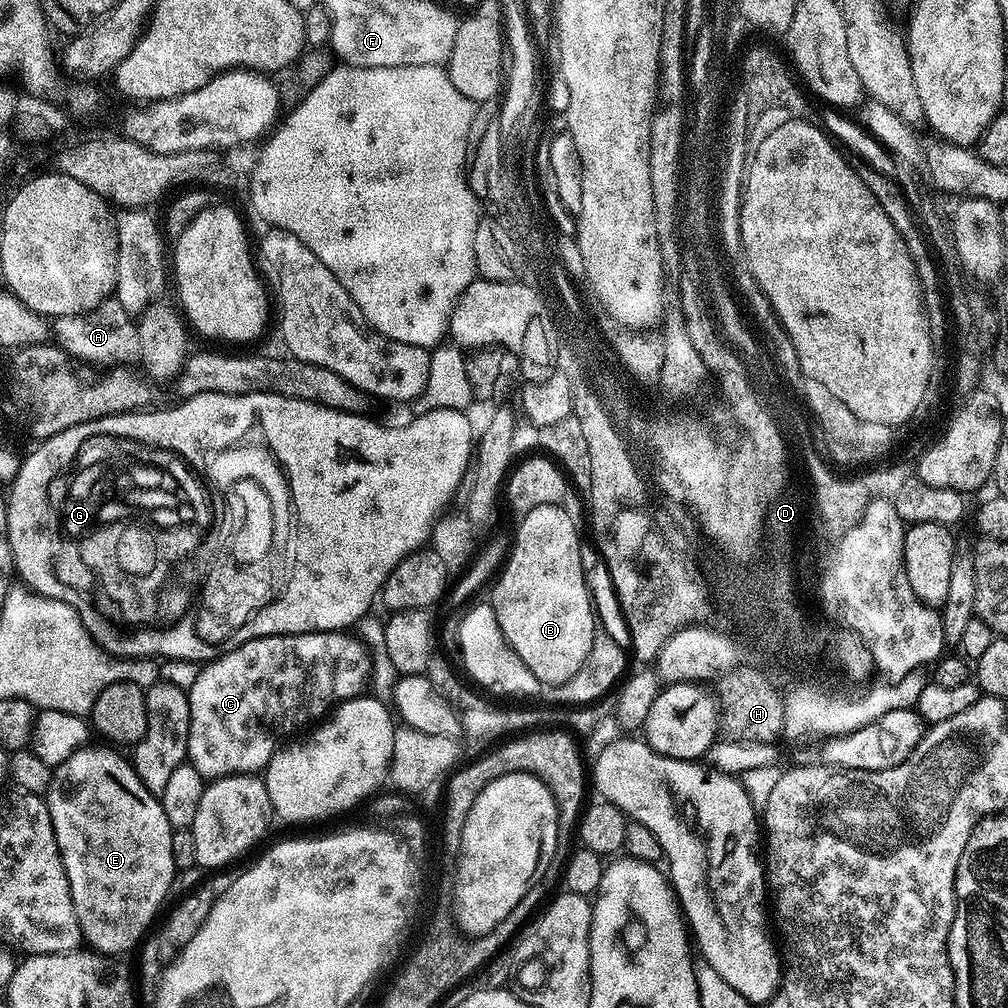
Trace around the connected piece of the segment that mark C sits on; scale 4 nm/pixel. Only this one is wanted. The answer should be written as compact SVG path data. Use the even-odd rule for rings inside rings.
M309 630L302 634L290 634L289 636L254 636L245 639L243 641L245 644L240 644L237 648L232 648L229 652L222 653L217 660L210 661L211 659L209 659L199 669L195 682L186 688L188 705L190 706L190 734L188 735L187 763L192 764L194 770L198 770L198 774L202 774L205 781L208 782L218 780L222 776L247 776L249 774L263 773L264 769L268 767L270 758L275 754L278 745L285 738L291 737L293 735L291 732L299 724L309 723L308 725L311 725L313 722L327 717L330 709L337 702L352 700L355 696L364 696L370 684L373 655L369 651L368 645L364 643L359 635L353 634L353 636L347 636L348 634L344 630Z

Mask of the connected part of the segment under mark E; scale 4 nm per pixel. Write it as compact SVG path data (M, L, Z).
M80 747L52 769L46 803L83 939L87 943L89 940L95 951L116 958L119 952L128 952L145 939L144 931L151 926L164 900L169 899L170 882L178 871L170 854L174 830L164 816L159 799L146 790L131 763L125 757L123 760L115 747L92 747Z

